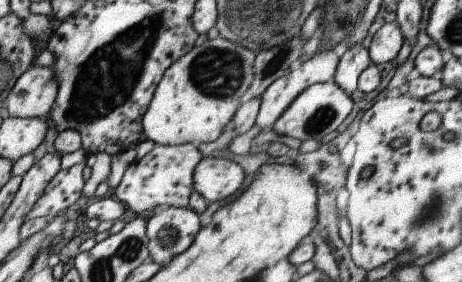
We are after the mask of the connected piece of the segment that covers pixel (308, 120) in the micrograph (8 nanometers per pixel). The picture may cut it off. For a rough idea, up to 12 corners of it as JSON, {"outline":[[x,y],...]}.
{"outline":[[333,79],[311,84],[271,125],[299,141],[333,133],[353,109]]}

